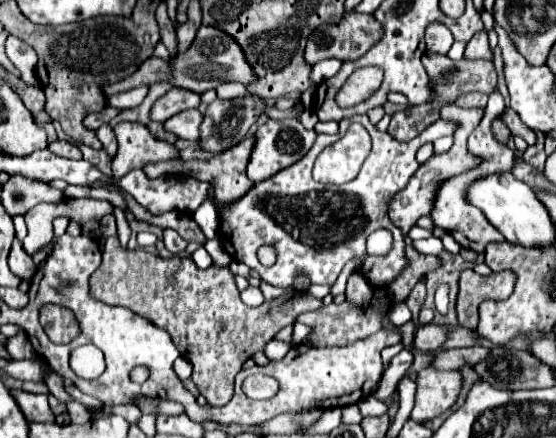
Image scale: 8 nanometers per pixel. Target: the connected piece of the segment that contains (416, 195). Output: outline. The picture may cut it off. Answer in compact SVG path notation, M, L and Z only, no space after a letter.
M445 104L441 106L441 118L447 118L447 120L453 120L459 124L457 132L455 132L455 142L451 146L451 150L447 154L439 154L439 156L431 156L425 164L421 164L421 168L413 174L413 178L409 178L409 186L405 186L405 190L401 190L401 194L397 194L397 198L393 198L393 202L389 202L389 218L393 218L395 226L407 234L415 222L425 216L425 214L431 214L433 210L433 200L435 200L435 192L437 192L437 186L441 184L441 180L447 180L459 172L465 172L469 168L473 168L479 160L469 156L467 154L467 138L469 134L473 132L471 130L471 108L459 108L455 104Z

